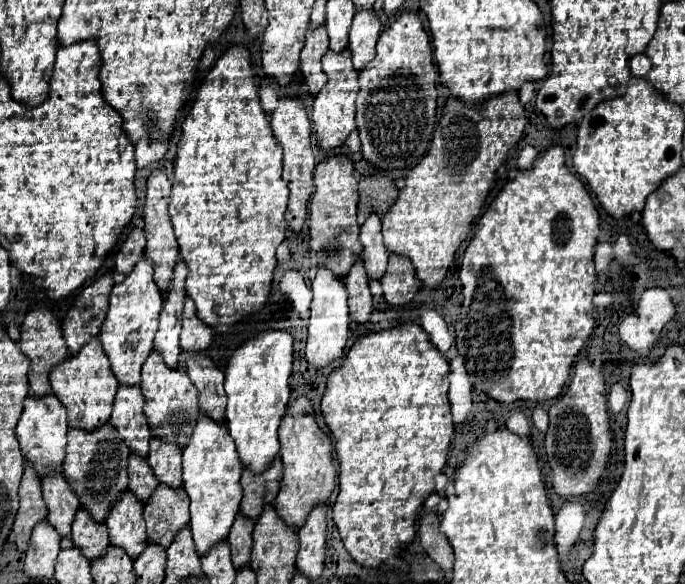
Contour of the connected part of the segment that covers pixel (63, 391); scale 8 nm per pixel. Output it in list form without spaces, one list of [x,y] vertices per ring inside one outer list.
[[[93,336],[77,354],[71,354],[61,364],[57,364],[49,372],[49,382],[51,382],[53,394],[63,402],[63,406],[69,412],[69,424],[77,428],[93,430],[101,426],[101,422],[109,420],[119,382],[111,372],[111,362],[97,336]]]

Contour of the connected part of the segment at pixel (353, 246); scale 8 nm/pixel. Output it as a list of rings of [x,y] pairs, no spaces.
[[[337,154],[331,156],[315,166],[315,192],[311,196],[309,204],[309,246],[317,252],[317,260],[323,262],[329,270],[335,270],[339,278],[347,274],[351,268],[351,262],[361,254],[363,246],[359,242],[359,224],[355,218],[357,210],[357,180],[355,180],[355,168],[349,156]]]

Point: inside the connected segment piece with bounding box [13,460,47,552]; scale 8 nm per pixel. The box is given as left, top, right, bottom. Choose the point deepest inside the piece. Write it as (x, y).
(32, 508)

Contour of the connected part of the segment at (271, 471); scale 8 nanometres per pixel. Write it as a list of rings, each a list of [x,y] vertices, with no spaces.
[[[275,458],[267,470],[263,472],[251,472],[249,468],[243,468],[241,474],[241,486],[243,486],[243,500],[241,500],[241,512],[253,520],[259,518],[265,504],[273,502],[279,492],[279,480],[283,474],[281,460]]]

